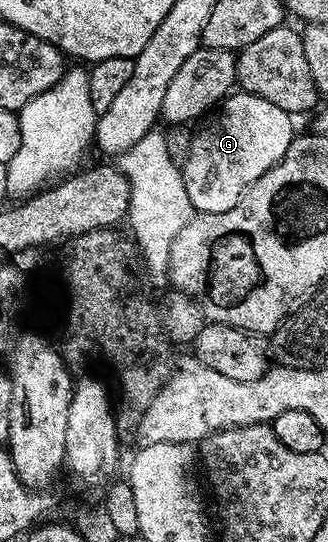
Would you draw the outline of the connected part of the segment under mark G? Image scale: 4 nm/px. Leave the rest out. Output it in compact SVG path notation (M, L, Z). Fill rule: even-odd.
M241 89L227 95L217 110L201 124L203 127L193 132L194 140L188 161L181 168L184 188L187 189L195 212L204 215L224 213L235 207L242 200L242 194L260 177L264 177L268 169L275 167L284 157L284 153L288 153L291 141L296 138L293 122L295 120L289 111L280 109L280 105L272 105L272 101L264 101L264 97L256 97Z

